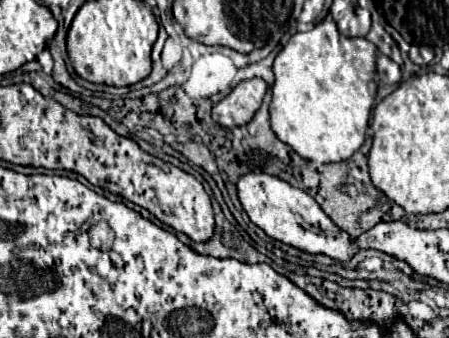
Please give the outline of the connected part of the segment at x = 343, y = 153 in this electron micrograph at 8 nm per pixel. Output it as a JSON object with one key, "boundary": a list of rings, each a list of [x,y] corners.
{"boundary":[[[327,15],[311,31],[295,33],[275,57],[275,83],[271,87],[271,127],[275,135],[293,147],[303,159],[317,163],[337,163],[349,159],[365,141],[369,127],[373,95],[369,93],[371,71],[375,71],[377,47],[363,37],[344,37],[337,31],[335,21]]]}

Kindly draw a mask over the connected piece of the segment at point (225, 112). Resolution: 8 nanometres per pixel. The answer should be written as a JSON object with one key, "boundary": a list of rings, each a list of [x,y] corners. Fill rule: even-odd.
{"boundary":[[[259,77],[241,81],[223,101],[213,107],[213,121],[227,129],[247,125],[247,121],[251,121],[255,111],[261,107],[265,91],[267,83]]]}

